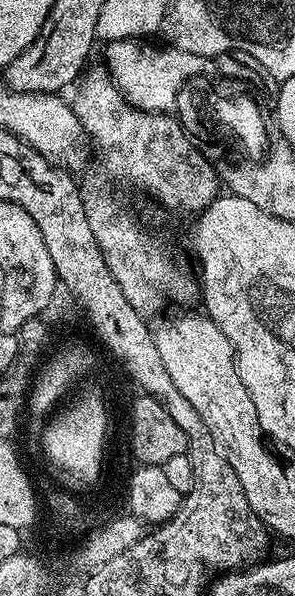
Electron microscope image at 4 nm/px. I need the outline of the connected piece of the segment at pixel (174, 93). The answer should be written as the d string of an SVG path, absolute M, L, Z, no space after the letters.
M115 39L106 44L105 61L110 78L133 107L141 111L170 114L176 110L176 99L186 82L195 77L211 77L218 72L214 58L205 58L187 50L156 45L139 39Z

